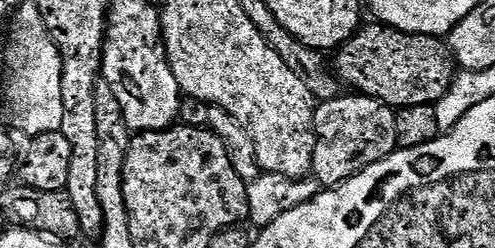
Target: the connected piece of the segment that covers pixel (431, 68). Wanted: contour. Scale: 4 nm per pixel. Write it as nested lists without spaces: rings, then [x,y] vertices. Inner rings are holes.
[[[373,24],[359,28],[337,50],[338,58],[332,61],[332,69],[339,82],[351,85],[355,94],[375,97],[395,110],[438,102],[456,74],[449,44],[438,35],[400,33],[390,25]]]

